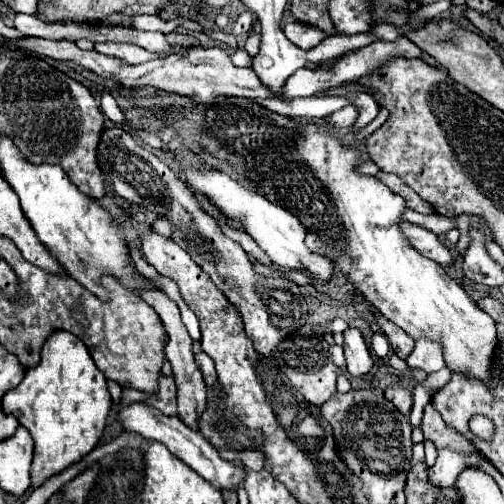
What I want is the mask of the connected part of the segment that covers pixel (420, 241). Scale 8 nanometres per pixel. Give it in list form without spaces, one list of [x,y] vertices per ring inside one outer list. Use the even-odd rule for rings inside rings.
[[[413,223],[405,225],[405,235],[409,235],[409,243],[413,243],[413,247],[417,247],[417,251],[421,251],[425,257],[437,261],[439,265],[451,265],[455,261],[455,255],[451,253],[451,249],[431,231],[417,227]]]

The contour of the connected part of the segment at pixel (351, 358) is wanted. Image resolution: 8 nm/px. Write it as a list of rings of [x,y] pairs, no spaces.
[[[349,327],[343,333],[343,337],[345,337],[343,349],[345,349],[345,361],[347,361],[349,375],[353,375],[353,377],[365,375],[373,367],[373,359],[371,359],[371,353],[367,349],[361,329]]]

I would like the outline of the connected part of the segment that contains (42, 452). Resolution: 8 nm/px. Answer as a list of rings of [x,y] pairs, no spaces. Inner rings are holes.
[[[53,331],[41,349],[41,361],[25,373],[13,391],[3,395],[3,411],[17,415],[19,423],[29,429],[35,441],[33,487],[39,487],[57,471],[79,461],[99,443],[109,407],[111,397],[105,375],[93,363],[85,343],[69,331]]]

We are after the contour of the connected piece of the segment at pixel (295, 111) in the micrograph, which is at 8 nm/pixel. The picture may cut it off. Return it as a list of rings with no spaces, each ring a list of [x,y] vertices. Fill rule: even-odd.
[[[329,95],[309,97],[309,99],[293,99],[293,101],[285,101],[283,115],[323,119],[323,117],[331,115],[333,111],[337,111],[349,103],[351,103],[349,97],[329,97]]]

